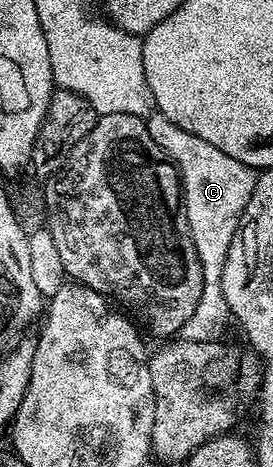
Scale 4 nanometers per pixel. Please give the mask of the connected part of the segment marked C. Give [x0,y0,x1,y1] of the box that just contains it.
[145,113,257,343]

